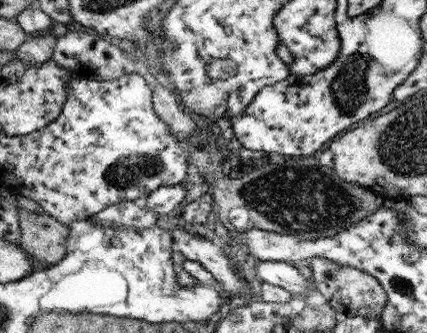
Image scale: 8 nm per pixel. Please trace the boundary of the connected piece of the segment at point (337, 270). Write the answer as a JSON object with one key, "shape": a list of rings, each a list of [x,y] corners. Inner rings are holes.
{"shape":[[[324,257],[311,258],[309,266],[311,266],[311,272],[313,272],[315,288],[324,295],[326,301],[337,312],[345,313],[348,317],[354,315],[375,317],[381,315],[387,305],[388,294],[376,276],[369,275],[361,269],[341,266],[337,262],[333,262],[333,259],[325,259]]]}

